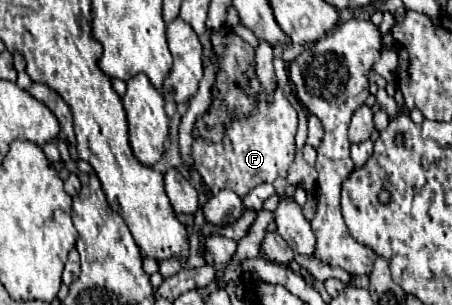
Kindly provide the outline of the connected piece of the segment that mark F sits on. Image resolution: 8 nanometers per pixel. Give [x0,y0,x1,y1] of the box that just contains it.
[194,68,298,198]

